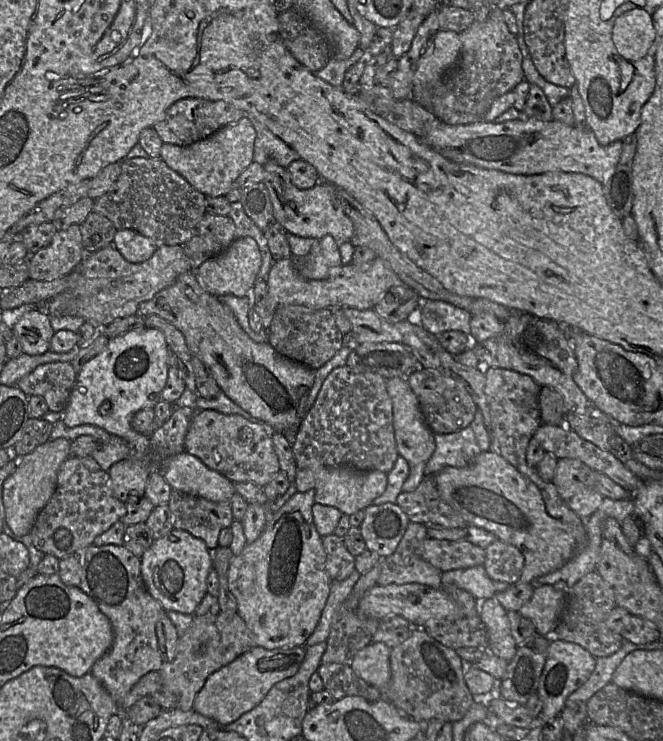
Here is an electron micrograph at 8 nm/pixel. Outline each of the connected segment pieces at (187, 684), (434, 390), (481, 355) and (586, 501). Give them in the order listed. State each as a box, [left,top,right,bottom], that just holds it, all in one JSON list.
[[159,611,256,710],[408,369,478,434],[474,311,601,415],[552,458,605,524]]

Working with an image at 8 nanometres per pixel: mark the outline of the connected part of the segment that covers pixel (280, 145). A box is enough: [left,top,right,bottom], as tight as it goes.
[247,116,301,168]

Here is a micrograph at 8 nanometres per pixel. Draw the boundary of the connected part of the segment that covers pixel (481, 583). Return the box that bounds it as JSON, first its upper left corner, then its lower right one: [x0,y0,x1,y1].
[442,566,517,601]

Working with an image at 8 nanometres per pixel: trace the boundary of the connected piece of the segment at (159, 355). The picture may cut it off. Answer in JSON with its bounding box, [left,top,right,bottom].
[61,329,168,456]

